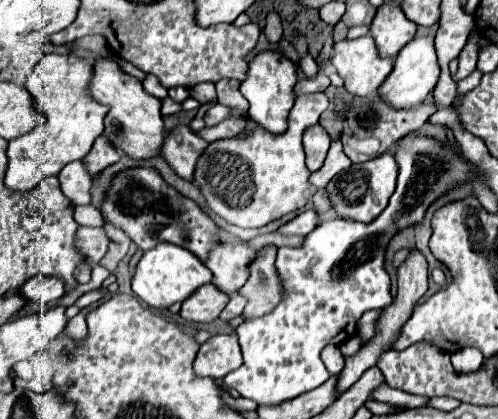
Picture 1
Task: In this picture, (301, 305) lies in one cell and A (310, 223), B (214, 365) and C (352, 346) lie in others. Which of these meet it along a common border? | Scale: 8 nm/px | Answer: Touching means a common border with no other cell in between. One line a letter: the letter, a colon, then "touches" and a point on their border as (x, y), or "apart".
A: touches (315, 227)
B: touches (241, 356)
C: touches (348, 338)

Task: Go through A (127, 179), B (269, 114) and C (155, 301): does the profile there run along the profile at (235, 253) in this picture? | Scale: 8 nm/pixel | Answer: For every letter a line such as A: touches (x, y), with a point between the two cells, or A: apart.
A: touches (210, 251)
B: apart
C: touches (210, 271)

